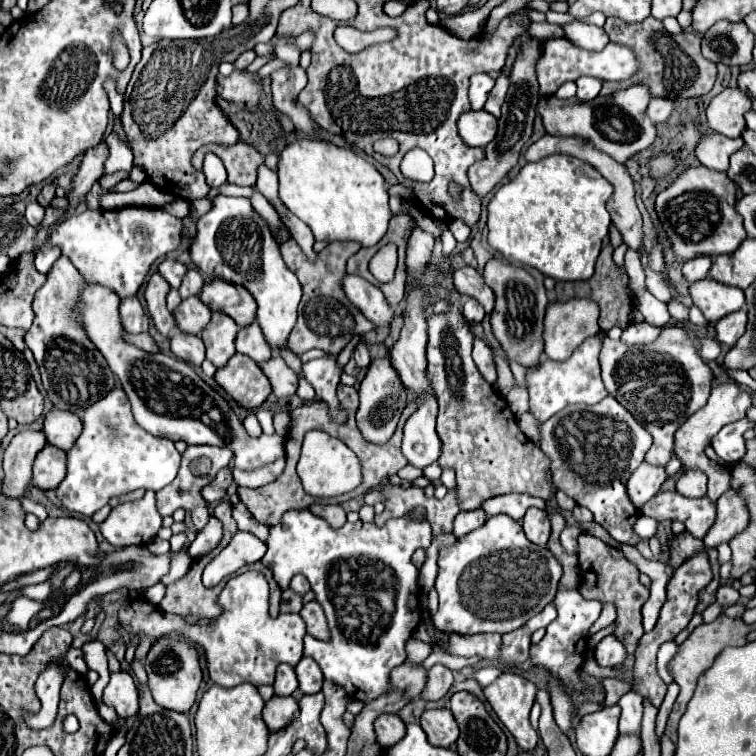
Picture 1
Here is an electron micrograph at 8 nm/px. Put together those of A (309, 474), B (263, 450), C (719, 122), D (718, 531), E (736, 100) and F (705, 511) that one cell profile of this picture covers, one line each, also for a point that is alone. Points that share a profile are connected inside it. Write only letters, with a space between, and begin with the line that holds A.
A
B
C E
D
F

